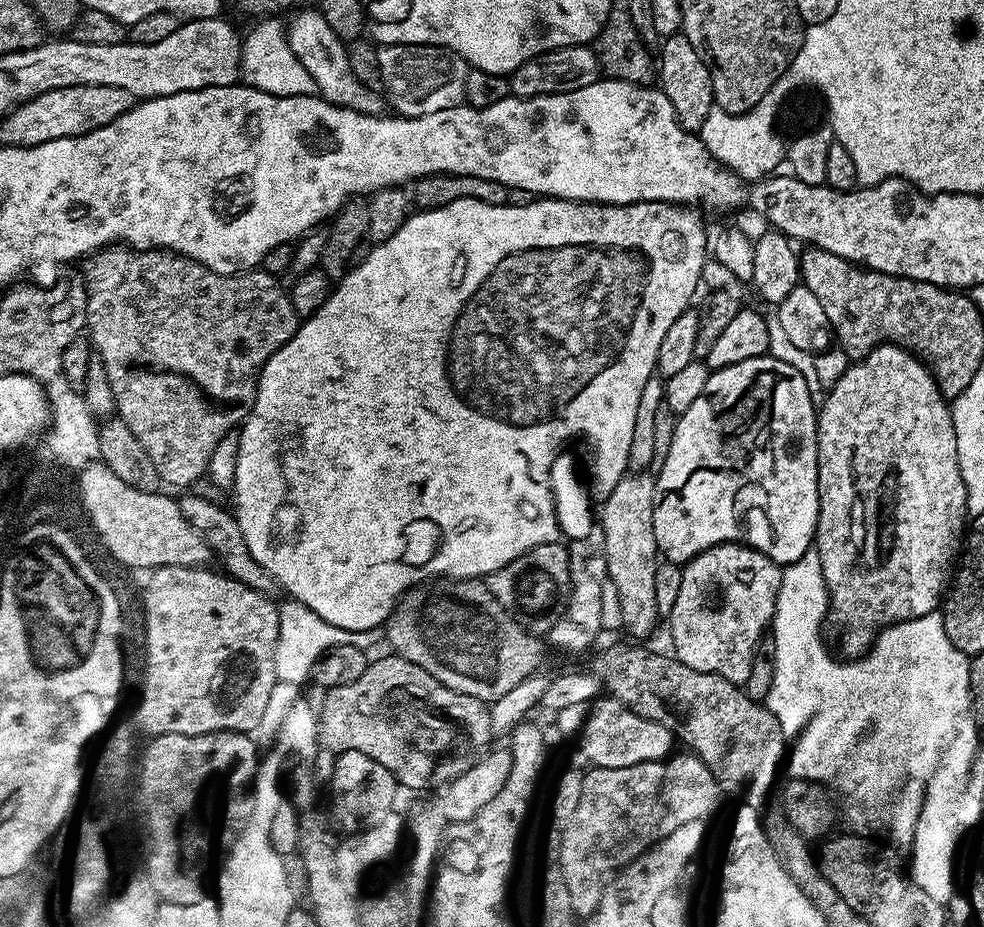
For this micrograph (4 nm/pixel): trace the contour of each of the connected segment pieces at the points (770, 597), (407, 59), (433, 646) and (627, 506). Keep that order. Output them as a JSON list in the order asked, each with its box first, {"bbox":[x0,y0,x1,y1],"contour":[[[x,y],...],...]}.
[{"bbox":[666,544,781,686],"contour":[[[719,544],[683,565],[678,598],[666,613],[676,659],[743,686],[750,678],[756,643],[772,622],[781,571],[781,565],[747,544]]]},{"bbox":[378,44,469,116],"contour":[[[385,44],[378,51],[382,66],[386,100],[402,116],[438,114],[438,110],[459,108],[464,104],[464,87],[469,65],[457,53],[439,44]]]},{"bbox":[388,578,544,702],"contour":[[[436,578],[415,588],[409,588],[396,602],[396,609],[388,615],[388,644],[393,653],[410,662],[414,666],[422,666],[426,674],[430,674],[440,684],[450,690],[470,694],[474,698],[491,702],[502,698],[502,694],[514,690],[528,676],[537,675],[540,659],[544,656],[544,648],[523,628],[521,621],[513,613],[504,608],[490,594],[487,583],[483,579],[449,580]]]},{"bbox":[598,470,658,636],"contour":[[[636,470],[631,474],[625,474],[614,486],[608,500],[603,501],[598,508],[598,521],[605,534],[605,562],[608,564],[607,579],[614,589],[615,599],[621,603],[621,622],[632,636],[648,636],[656,628],[656,591],[654,590],[654,578],[658,563],[658,549],[654,538],[654,490],[655,479],[647,471]]]}]

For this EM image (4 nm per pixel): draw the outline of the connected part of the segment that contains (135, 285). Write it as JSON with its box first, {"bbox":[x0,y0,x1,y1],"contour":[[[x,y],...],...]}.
{"bbox":[83,246,298,485],"contour":[[[105,246],[99,252],[93,252],[83,264],[84,288],[88,292],[86,332],[95,355],[100,356],[106,366],[106,374],[110,378],[110,390],[114,390],[115,415],[122,422],[126,422],[130,434],[134,434],[134,438],[142,444],[142,450],[154,464],[154,470],[165,485],[190,484],[207,473],[210,456],[217,449],[218,442],[222,441],[223,435],[235,429],[251,412],[252,403],[256,401],[256,382],[260,379],[264,363],[286,342],[290,342],[290,338],[294,338],[298,317],[292,305],[291,295],[286,291],[285,285],[283,288],[276,281],[279,279],[271,272],[253,270],[247,275],[223,276],[202,266],[197,260],[191,260],[189,256],[180,256],[177,252],[153,247],[137,250],[131,246]]]}

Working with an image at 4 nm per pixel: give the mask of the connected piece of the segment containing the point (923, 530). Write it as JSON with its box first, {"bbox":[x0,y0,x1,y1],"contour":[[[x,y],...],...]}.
{"bbox":[814,344,968,658],"contour":[[[880,344],[859,360],[849,363],[836,384],[827,389],[822,403],[819,405],[816,417],[820,513],[816,523],[814,551],[820,555],[822,578],[828,587],[830,611],[826,617],[827,623],[829,625],[832,623],[836,627],[840,648],[844,651],[841,653],[845,657],[855,658],[864,655],[871,648],[872,641],[875,640],[876,633],[881,628],[886,628],[889,624],[901,624],[907,620],[922,618],[926,614],[937,611],[945,595],[950,573],[957,563],[958,553],[962,548],[962,537],[966,532],[966,517],[968,516],[966,486],[958,470],[958,450],[949,401],[941,394],[940,387],[937,386],[936,379],[929,372],[928,367],[921,360],[916,359],[908,349],[900,348],[896,344]]]}

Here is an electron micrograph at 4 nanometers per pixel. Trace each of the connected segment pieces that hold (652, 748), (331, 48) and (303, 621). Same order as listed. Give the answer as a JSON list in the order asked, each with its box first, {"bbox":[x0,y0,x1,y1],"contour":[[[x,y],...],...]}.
[{"bbox":[556,696,676,769],"contour":[[[608,696],[566,707],[556,714],[556,723],[565,737],[577,736],[577,747],[584,750],[589,763],[598,768],[622,769],[625,766],[640,765],[642,761],[664,760],[673,753],[672,746],[676,744],[675,736],[661,723],[634,714]]]},{"bbox":[286,7,385,116],"contour":[[[315,7],[302,9],[292,21],[287,21],[286,31],[292,53],[298,58],[298,62],[302,62],[302,66],[306,66],[310,78],[314,78],[319,95],[331,104],[358,110],[362,114],[378,116],[385,111],[385,97],[375,88],[362,86],[362,82],[354,78],[345,41],[340,40],[338,34],[334,34],[334,30],[330,30],[330,22],[322,18],[320,11]]]},{"bbox":[274,598,357,686],"contour":[[[291,598],[279,605],[278,642],[274,650],[274,670],[276,679],[284,686],[304,686],[312,675],[312,667],[324,651],[334,646],[357,643],[357,633],[342,630],[338,626],[330,626],[326,618],[318,618],[310,606]]]}]

